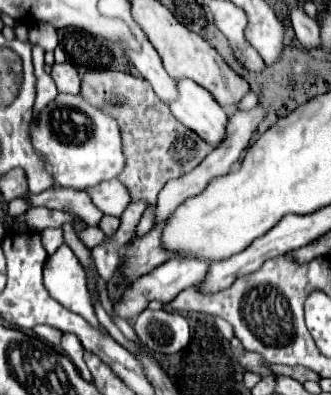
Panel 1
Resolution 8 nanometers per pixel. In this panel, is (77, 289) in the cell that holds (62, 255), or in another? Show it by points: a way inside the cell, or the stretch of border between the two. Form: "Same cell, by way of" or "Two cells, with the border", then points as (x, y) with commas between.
Same cell, by way of (72, 287)

